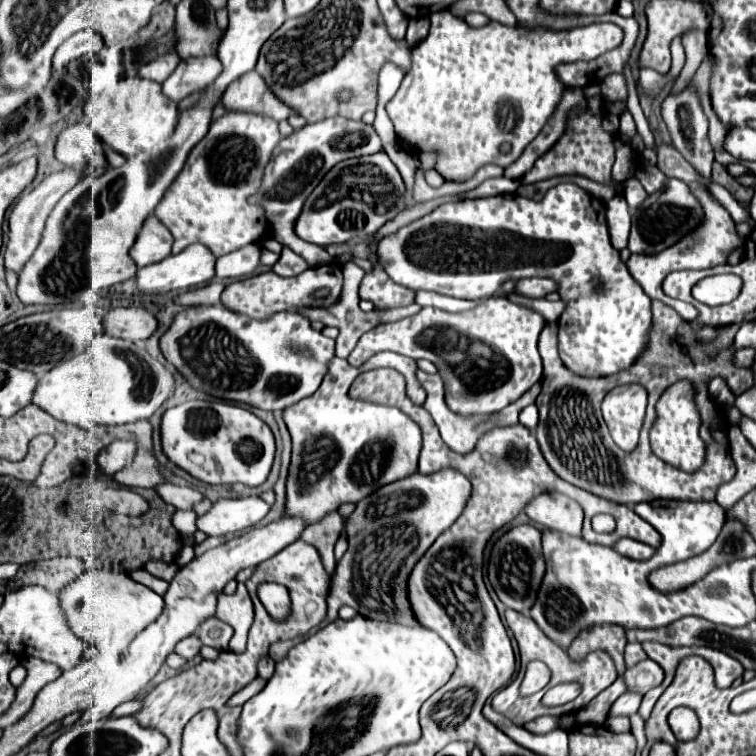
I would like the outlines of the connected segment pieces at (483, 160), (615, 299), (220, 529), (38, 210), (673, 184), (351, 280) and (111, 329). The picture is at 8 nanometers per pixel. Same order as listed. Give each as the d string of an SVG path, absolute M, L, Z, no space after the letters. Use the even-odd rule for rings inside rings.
M433 13L429 35L411 49L411 69L397 95L389 101L387 113L401 141L417 147L417 151L435 149L439 153L435 169L447 181L467 181L483 165L495 163L509 167L519 159L525 145L539 135L559 105L561 79L555 71L557 65L567 61L593 61L595 57L617 49L621 41L623 31L613 23L593 23L565 31L551 31L545 27L527 29L519 25L507 27L497 21L489 21L483 27L469 27L455 15ZM501 143L509 143L511 151L503 153Z
M575 183L551 187L541 201L507 193L439 205L433 213L381 239L377 255L381 257L385 271L389 271L389 277L399 285L471 301L483 301L497 295L509 279L553 277L559 281L559 295L567 303L567 309L558 321L558 351L565 367L573 373L587 377L615 375L629 369L649 347L649 329L653 321L651 299L631 277L609 241L603 201L585 193L585 189Z
M241 497L241 499L219 499L209 513L197 519L197 529L205 535L227 535L237 533L247 527L257 525L271 505L261 497Z
M63 169L57 173L51 173L49 177L45 177L37 187L27 189L19 201L13 205L11 217L9 217L9 243L7 243L7 253L5 253L5 269L19 273L19 269L29 261L31 253L37 249L39 241L41 241L41 233L45 229L45 221L53 209L53 205L73 187L77 185L77 181L81 181L83 171L75 171L75 169Z
M669 179L661 191L649 195L643 201L643 205L635 211L627 249L631 253L643 253L643 255L661 253L663 249L675 245L679 239L695 231L701 223L703 223L703 207L689 189L689 185L677 179Z
M345 263L343 265L343 277L345 277L345 283L343 283L343 291L341 291L341 297L337 299L337 303L333 303L331 307L303 307L299 309L301 315L305 315L307 319L317 319L325 325L333 325L339 329L339 337L337 337L337 349L335 349L335 355L337 357L343 357L347 359L349 353L355 349L355 343L361 339L363 333L371 331L373 327L377 327L379 323L389 323L389 321L399 321L407 315L415 315L421 307L417 303L409 305L409 307L399 307L399 309L387 309L387 311L379 311L379 313L365 313L361 311L359 307L360 297L358 294L360 283L365 275L365 271L361 267L357 267L355 263Z
M113 309L105 315L105 331L127 341L149 339L157 331L157 319L145 309Z

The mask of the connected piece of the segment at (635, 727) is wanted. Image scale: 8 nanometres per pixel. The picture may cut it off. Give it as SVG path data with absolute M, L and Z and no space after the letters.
M633 715L631 717L631 733L637 739L637 751L641 753L643 745L647 743L647 739L645 739L645 731L643 731L643 719L639 715Z

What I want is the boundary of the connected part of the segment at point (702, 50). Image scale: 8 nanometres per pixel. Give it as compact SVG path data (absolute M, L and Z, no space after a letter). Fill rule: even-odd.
M693 31L693 33L685 33L683 35L683 47L687 53L687 63L683 67L683 71L679 73L673 91L681 89L681 85L687 85L687 81L695 75L697 67L701 65L705 53L707 53L707 41L705 41L705 33L703 31Z

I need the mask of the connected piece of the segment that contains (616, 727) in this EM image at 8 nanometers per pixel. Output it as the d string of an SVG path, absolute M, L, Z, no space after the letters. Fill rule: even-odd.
M609 717L605 725L609 729L613 729L613 733L625 733L625 731L629 731L629 719L627 717Z

